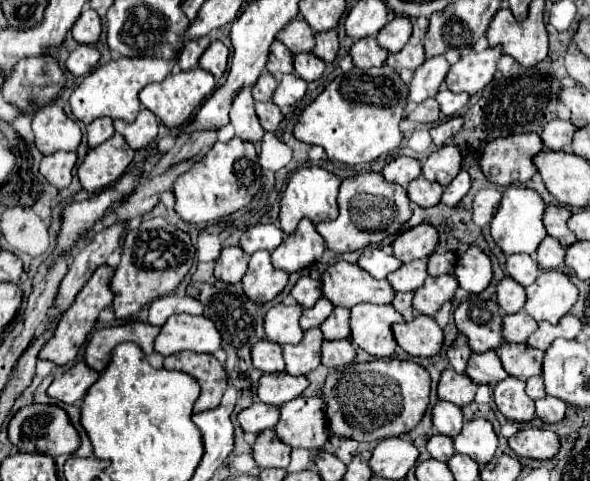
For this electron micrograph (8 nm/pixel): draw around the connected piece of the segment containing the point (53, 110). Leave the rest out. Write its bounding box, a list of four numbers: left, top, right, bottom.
[32,102,82,156]

